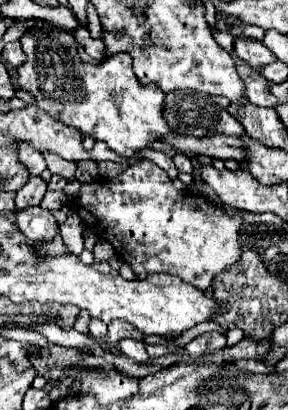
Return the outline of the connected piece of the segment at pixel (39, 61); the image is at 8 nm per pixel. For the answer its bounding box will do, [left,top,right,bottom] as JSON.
[17,22,171,158]

